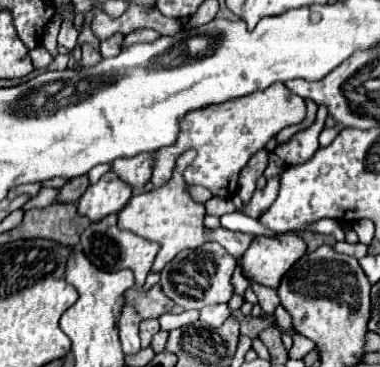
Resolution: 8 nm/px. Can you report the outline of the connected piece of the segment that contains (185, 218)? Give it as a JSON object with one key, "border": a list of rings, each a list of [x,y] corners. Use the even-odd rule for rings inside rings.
{"border":[[[186,151],[180,159],[178,159],[178,165],[174,169],[174,177],[158,187],[158,189],[152,189],[148,193],[136,193],[128,203],[126,207],[118,213],[118,227],[120,229],[126,229],[126,231],[132,231],[140,237],[146,237],[146,239],[154,239],[160,243],[160,251],[156,255],[156,261],[152,265],[152,271],[162,271],[180,251],[184,249],[198,249],[202,243],[206,243],[206,235],[204,235],[204,215],[206,215],[206,209],[202,203],[196,203],[190,193],[188,193],[188,185],[182,177],[184,169],[194,161],[196,157],[196,151]]]}

